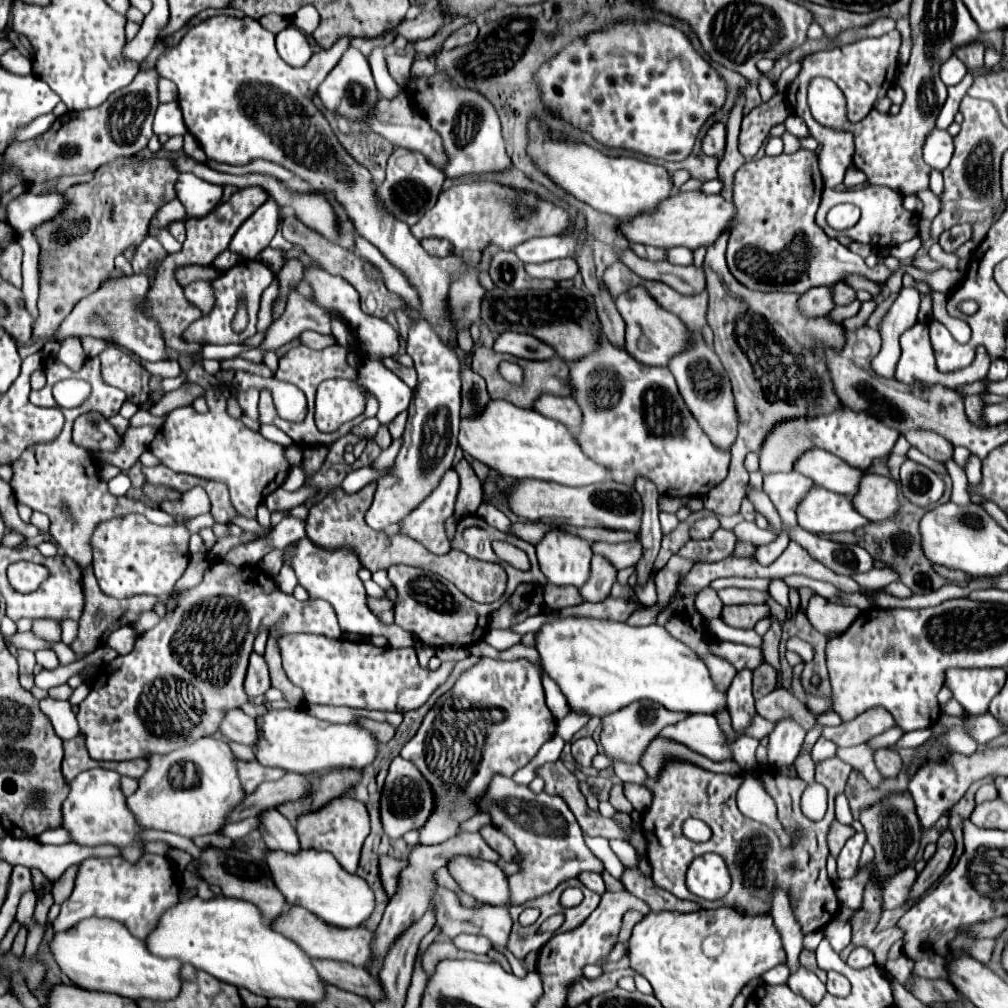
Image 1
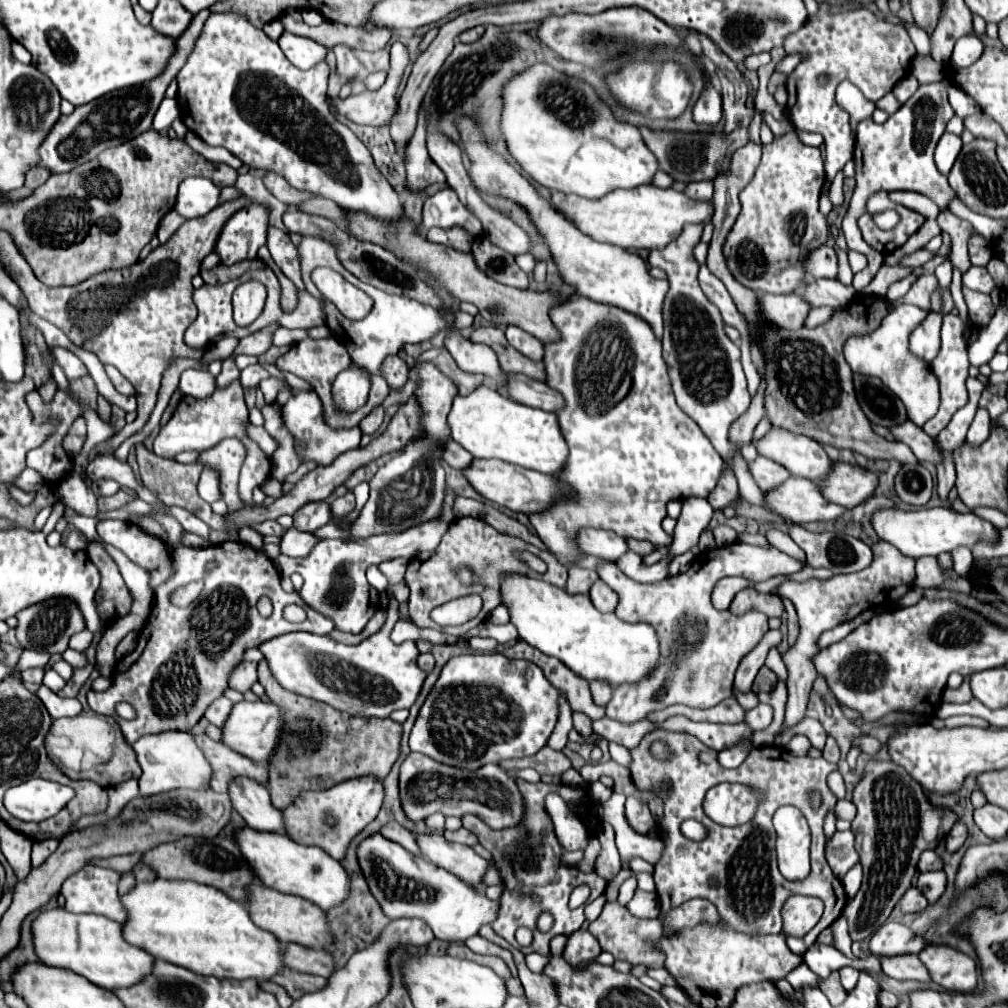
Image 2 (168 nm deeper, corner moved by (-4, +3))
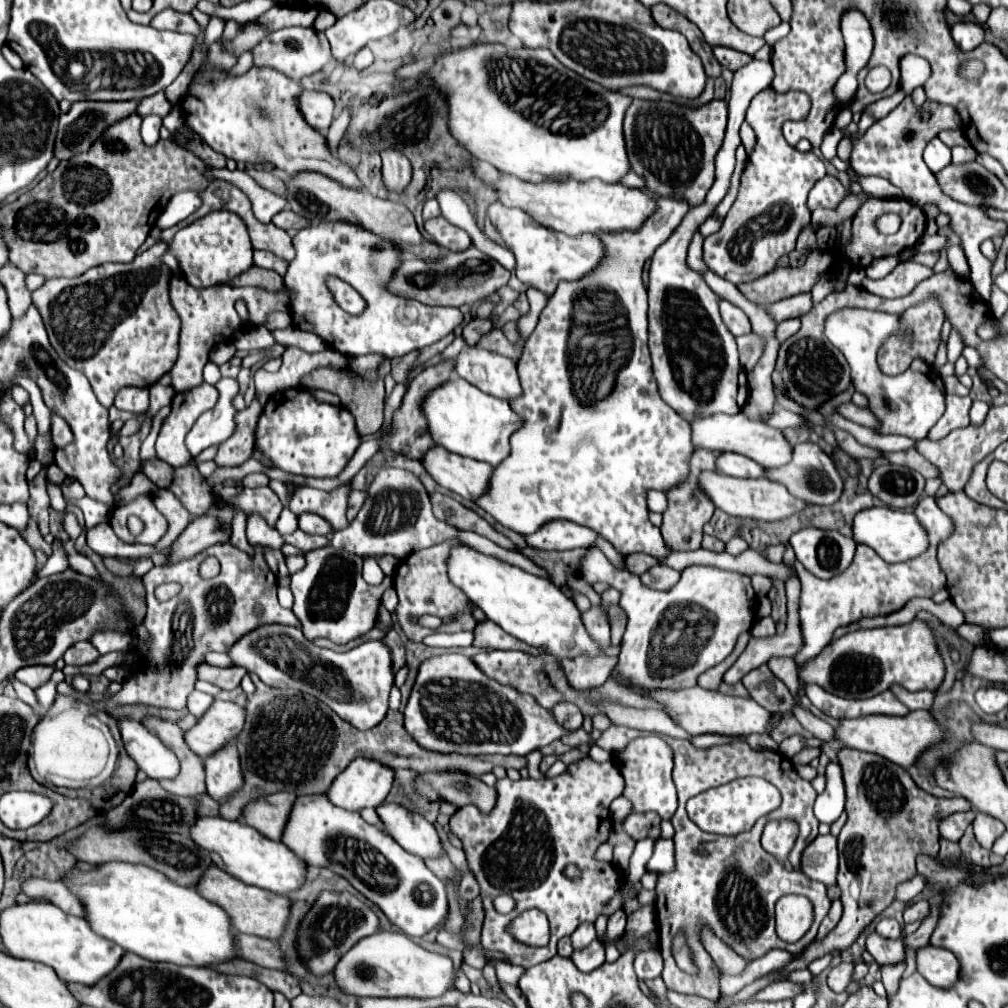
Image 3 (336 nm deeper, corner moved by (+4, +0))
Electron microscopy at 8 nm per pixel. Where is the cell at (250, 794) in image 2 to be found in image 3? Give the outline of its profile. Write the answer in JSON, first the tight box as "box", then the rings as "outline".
{"box":[205,744,243,802],"outline":[[[225,744],[221,750],[213,752],[205,760],[205,774],[207,774],[207,794],[217,800],[225,802],[231,792],[239,790],[243,784],[239,754],[235,744]]]}

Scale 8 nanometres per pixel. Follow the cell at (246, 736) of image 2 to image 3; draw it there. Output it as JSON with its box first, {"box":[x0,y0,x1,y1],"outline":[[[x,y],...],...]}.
{"box":[185,700,245,758],"outline":[[[213,700],[209,710],[197,718],[197,724],[185,730],[185,744],[199,756],[205,758],[217,752],[227,742],[233,742],[245,722],[245,710],[235,702]]]}

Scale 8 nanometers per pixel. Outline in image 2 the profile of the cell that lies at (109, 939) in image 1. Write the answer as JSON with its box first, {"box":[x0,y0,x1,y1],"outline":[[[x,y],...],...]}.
{"box":[33,907,153,989],"outline":[[[61,907],[41,913],[33,921],[33,943],[37,957],[51,967],[69,969],[103,989],[121,989],[141,983],[153,973],[153,957],[123,939],[123,925],[93,913],[69,913]]]}

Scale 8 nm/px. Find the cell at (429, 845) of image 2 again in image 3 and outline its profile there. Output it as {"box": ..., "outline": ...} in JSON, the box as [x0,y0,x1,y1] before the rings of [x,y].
{"box":[377,802,443,858],"outline":[[[385,802],[377,806],[377,814],[385,826],[385,832],[393,836],[395,842],[405,850],[421,858],[433,858],[443,854],[437,830],[419,812],[407,810],[397,802]]]}

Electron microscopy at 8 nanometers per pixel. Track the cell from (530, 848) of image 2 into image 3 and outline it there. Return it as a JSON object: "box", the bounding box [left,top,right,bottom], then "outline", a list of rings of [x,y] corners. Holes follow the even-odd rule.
{"box":[449,756,623,968],"outline":[[[587,756],[571,762],[567,770],[555,778],[521,778],[517,782],[505,778],[497,780],[495,790],[497,804],[491,812],[481,812],[469,804],[451,816],[449,826],[463,842],[469,870],[481,888],[485,906],[483,948],[503,952],[515,966],[531,968],[533,964],[553,958],[557,954],[557,942],[563,936],[571,936],[579,924],[595,922],[601,914],[611,916],[623,906],[623,870],[613,862],[595,860],[597,848],[609,840],[613,830],[609,804],[623,794],[623,776],[611,760],[599,764]],[[567,864],[581,868],[581,880],[569,880],[563,874]],[[501,892],[515,900],[511,914],[499,914],[493,908],[491,894]],[[531,908],[545,912],[551,924],[551,940],[543,948],[519,944],[507,934],[509,922]]]}

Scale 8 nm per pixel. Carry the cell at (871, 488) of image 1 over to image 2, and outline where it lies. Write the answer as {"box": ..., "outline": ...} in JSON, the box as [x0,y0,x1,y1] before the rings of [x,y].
{"box":[819,463,879,509],"outline":[[[835,463],[835,465],[837,469],[833,469],[833,477],[829,477],[829,481],[819,481],[829,501],[853,509],[859,503],[867,501],[877,491],[879,477],[873,471],[847,463]]]}

